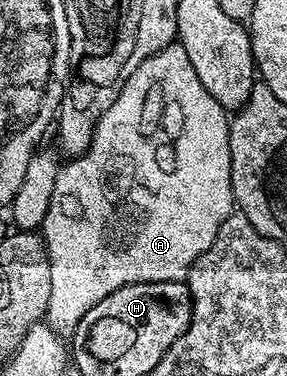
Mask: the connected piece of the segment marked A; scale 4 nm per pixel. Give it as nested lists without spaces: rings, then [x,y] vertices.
[[[176,42],[165,46],[165,50],[161,50],[149,58],[145,58],[145,62],[141,62],[141,66],[137,66],[137,70],[133,70],[133,74],[125,82],[121,94],[117,94],[117,102],[113,102],[113,106],[109,106],[109,110],[105,110],[105,114],[101,114],[101,118],[97,122],[97,130],[91,139],[89,150],[85,154],[68,159],[59,169],[59,173],[55,179],[55,185],[53,186],[53,202],[49,206],[49,214],[45,214],[45,222],[41,229],[43,244],[47,247],[47,257],[49,258],[49,306],[47,307],[47,315],[45,317],[46,324],[51,327],[58,336],[71,338],[74,337],[81,318],[85,318],[85,314],[89,314],[89,310],[93,310],[93,306],[97,306],[97,302],[101,302],[101,298],[109,298],[109,294],[113,294],[113,290],[121,290],[121,286],[144,284],[145,282],[186,281],[193,262],[197,262],[197,258],[201,258],[201,254],[205,254],[205,250],[209,250],[209,246],[213,246],[213,242],[219,236],[219,231],[225,222],[225,218],[231,216],[234,208],[235,195],[231,189],[231,151],[229,150],[228,109],[223,108],[221,102],[217,102],[217,98],[213,98],[213,94],[209,94],[209,90],[205,90],[205,86],[201,86],[201,78],[197,78],[197,70],[193,70],[193,62],[189,62],[189,54],[185,54],[182,44]]]

